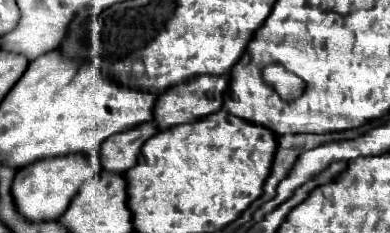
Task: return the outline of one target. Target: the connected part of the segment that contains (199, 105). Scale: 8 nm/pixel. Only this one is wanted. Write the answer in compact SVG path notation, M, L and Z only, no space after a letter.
M199 76L197 80L189 80L185 84L171 86L157 98L157 102L153 106L153 124L159 130L167 130L171 126L195 122L199 118L205 118L205 116L221 110L223 92L227 90L227 84L229 84L229 76Z

